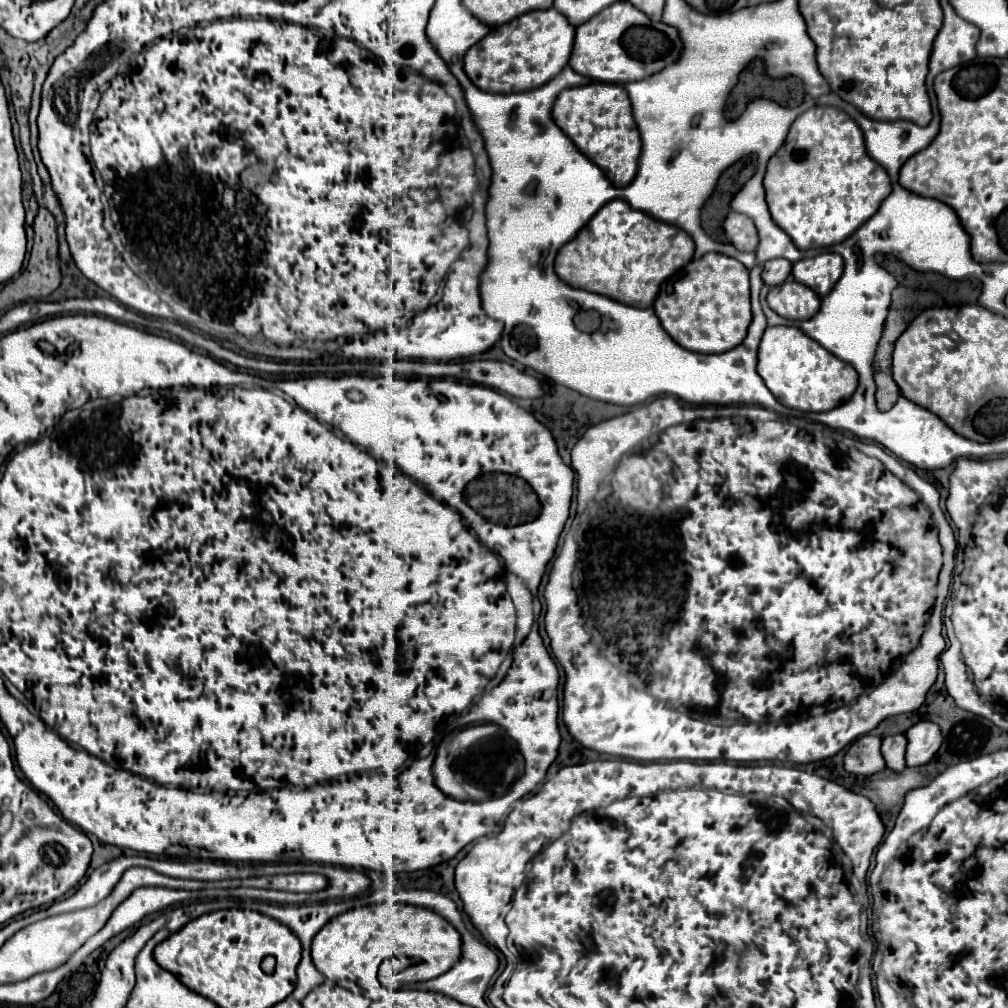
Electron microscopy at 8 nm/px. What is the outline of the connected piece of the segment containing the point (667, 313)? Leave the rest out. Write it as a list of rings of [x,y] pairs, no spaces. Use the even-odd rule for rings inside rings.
[[[706,253],[664,281],[654,301],[654,311],[678,345],[698,353],[730,351],[744,341],[752,321],[748,269],[728,255]]]

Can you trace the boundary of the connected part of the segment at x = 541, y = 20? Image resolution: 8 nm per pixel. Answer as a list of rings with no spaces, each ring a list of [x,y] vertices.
[[[556,9],[530,11],[490,33],[468,49],[464,55],[464,71],[470,81],[488,93],[522,93],[536,89],[556,77],[570,59],[574,43],[574,27]]]

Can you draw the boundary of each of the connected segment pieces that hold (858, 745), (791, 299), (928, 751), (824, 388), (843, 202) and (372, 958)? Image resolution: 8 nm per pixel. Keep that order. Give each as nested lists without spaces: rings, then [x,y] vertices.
[[[874,735],[856,739],[844,755],[844,769],[854,775],[874,775],[884,771],[886,765],[880,755],[880,743],[882,739]]]
[[[788,279],[768,293],[768,305],[786,319],[792,321],[804,321],[820,309],[820,297],[808,289],[806,285],[800,285],[794,279]]]
[[[920,721],[912,725],[904,735],[908,739],[908,749],[906,749],[908,767],[926,765],[938,753],[944,739],[940,727],[932,721]]]
[[[768,327],[758,349],[758,375],[772,395],[786,407],[798,411],[830,411],[852,397],[858,387],[856,369],[826,351],[798,327]]]
[[[812,107],[792,123],[786,141],[768,163],[764,187],[772,219],[790,235],[798,249],[828,247],[844,241],[878,211],[892,189],[886,171],[868,157],[860,127],[836,107]]]
[[[378,903],[334,917],[312,939],[312,961],[316,969],[336,985],[360,995],[366,995],[366,991],[382,991],[376,971],[382,961],[398,955],[420,961],[410,967],[406,981],[434,979],[460,959],[460,933],[430,909],[404,903]]]

